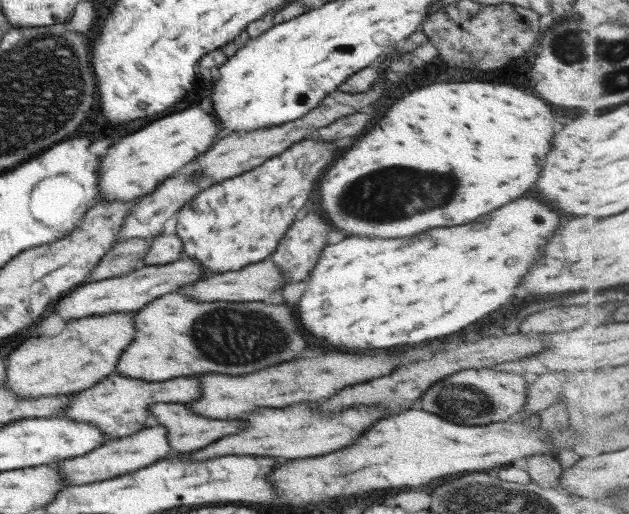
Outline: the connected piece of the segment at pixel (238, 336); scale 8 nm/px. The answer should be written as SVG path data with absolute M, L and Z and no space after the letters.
M170 292L154 298L150 304L144 305L135 313L134 329L136 335L128 349L120 355L116 365L118 375L136 377L144 381L166 381L182 375L196 375L196 373L226 373L226 375L244 375L252 373L282 361L294 359L300 351L306 349L308 339L296 323L296 317L288 304L266 305L264 301L192 301L186 299L182 293Z

